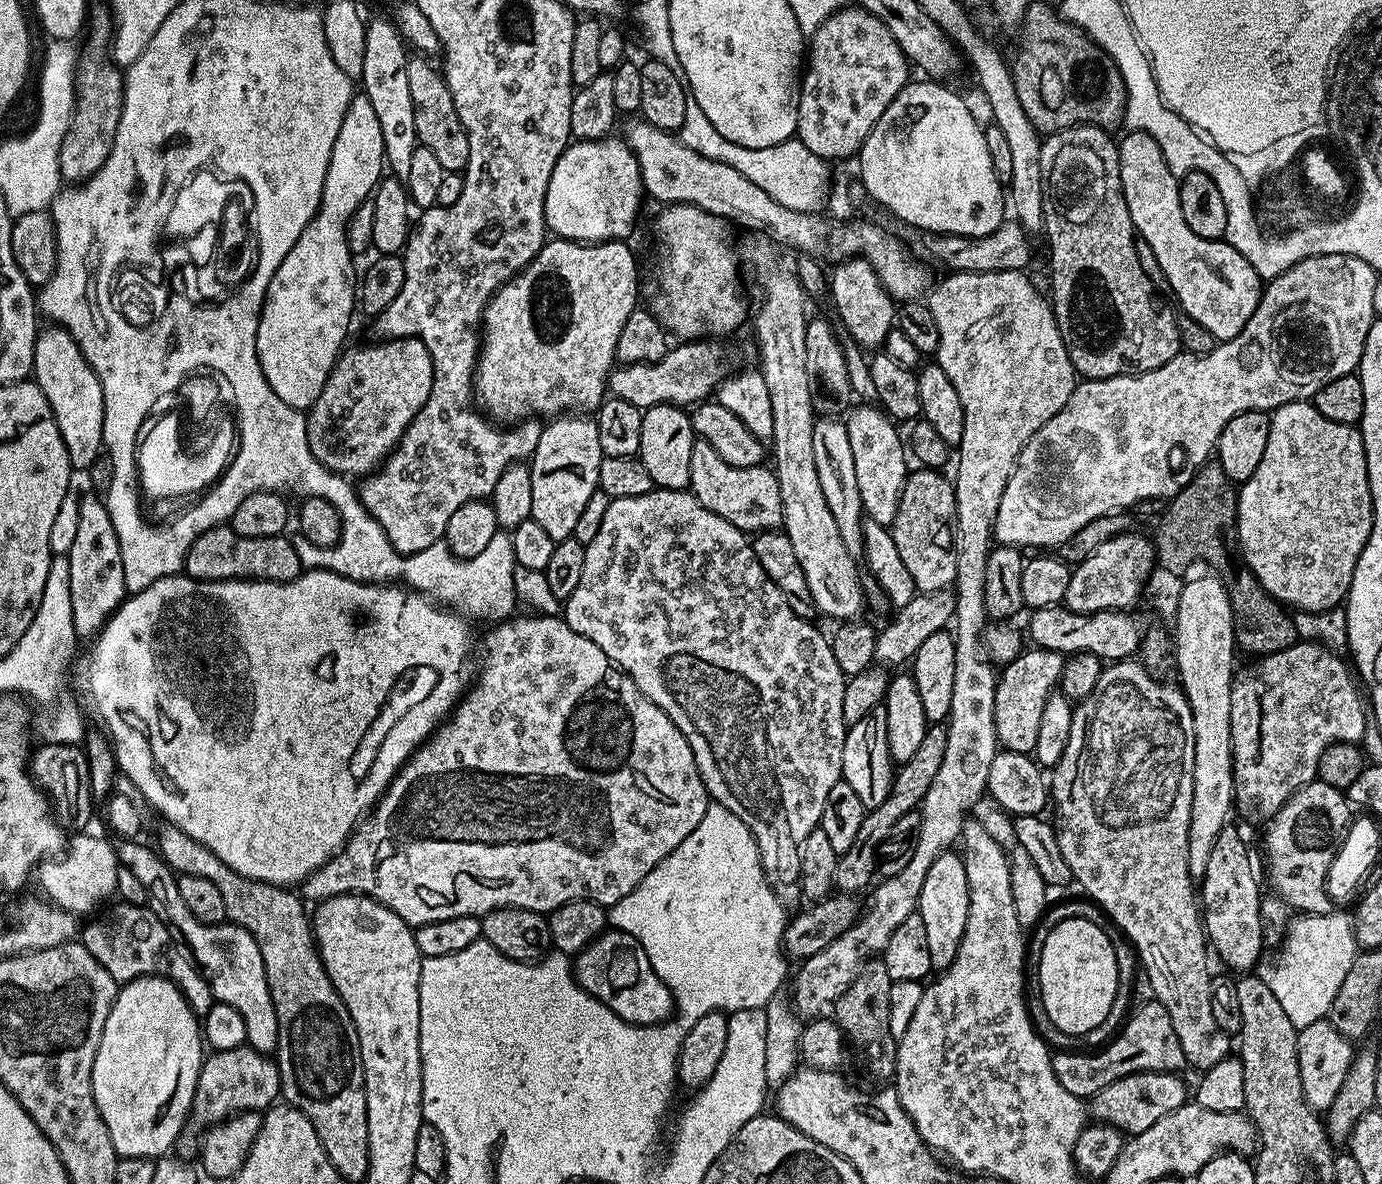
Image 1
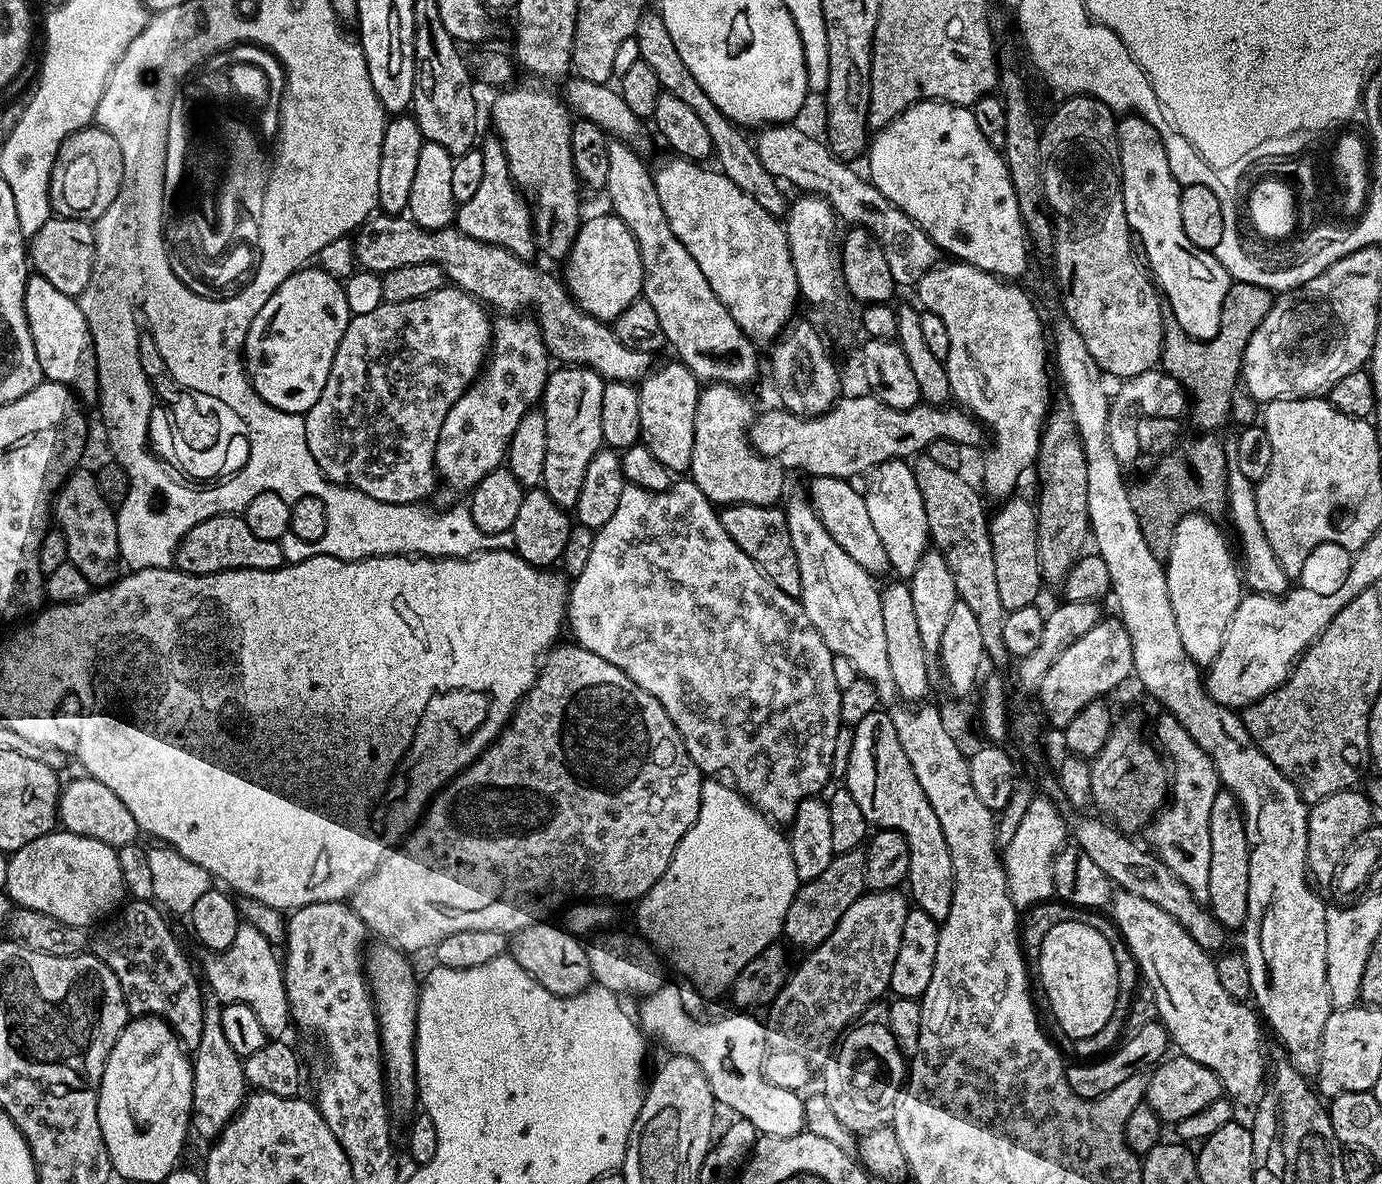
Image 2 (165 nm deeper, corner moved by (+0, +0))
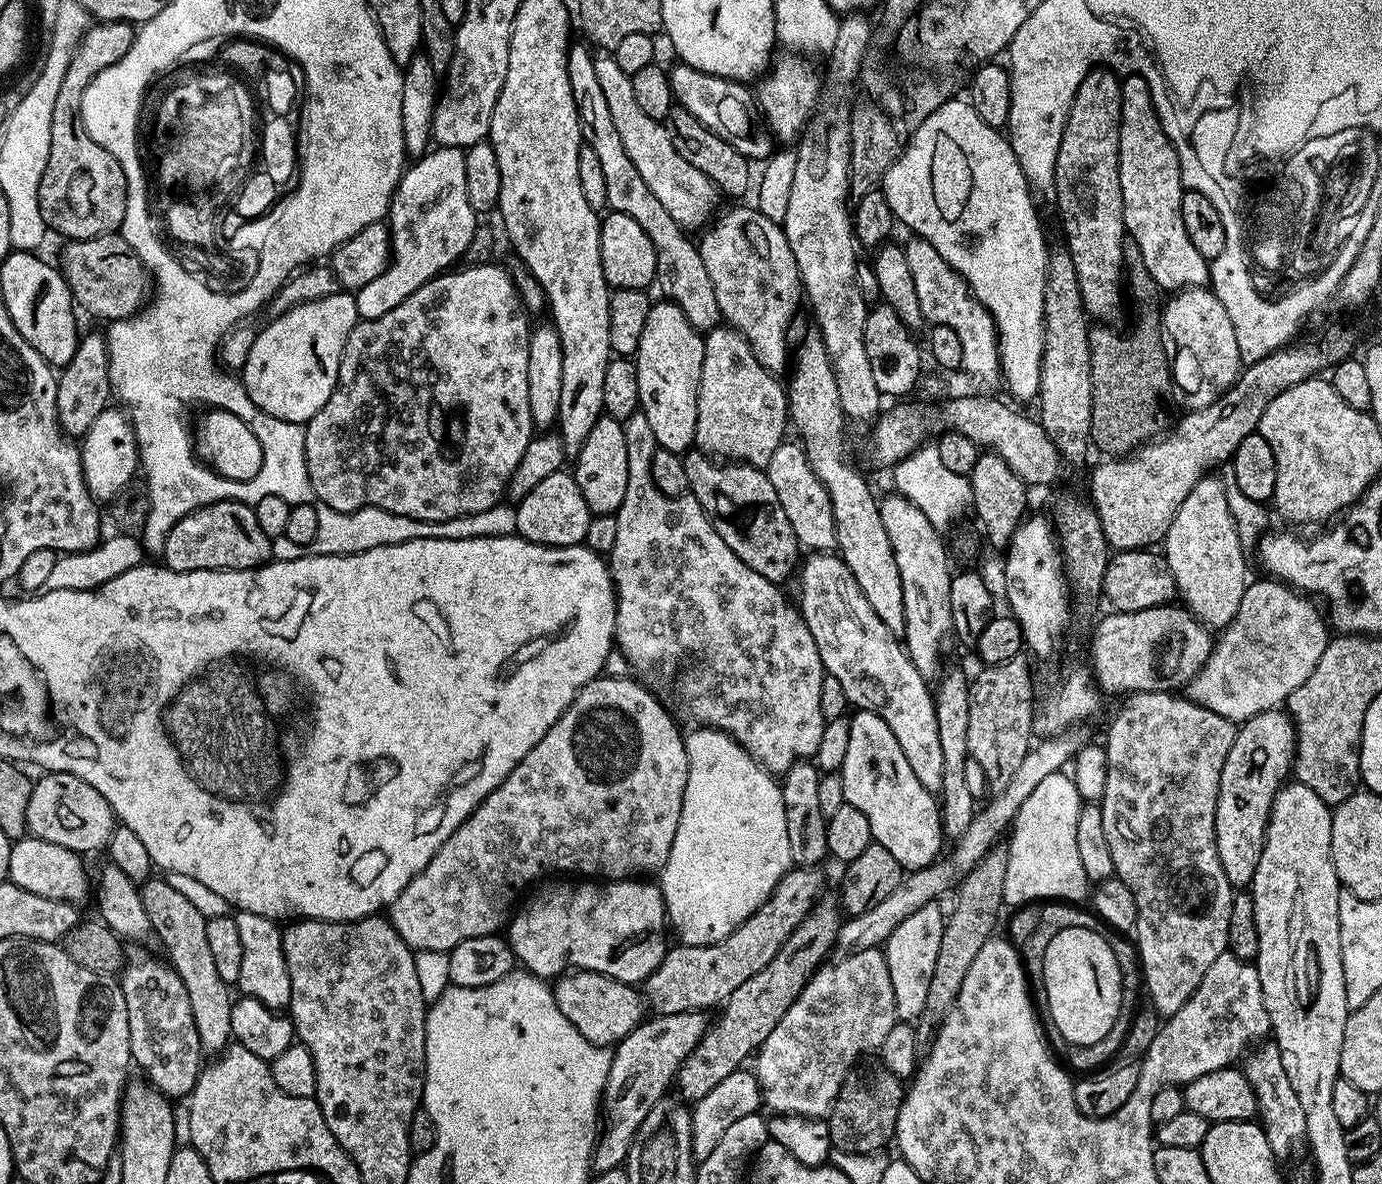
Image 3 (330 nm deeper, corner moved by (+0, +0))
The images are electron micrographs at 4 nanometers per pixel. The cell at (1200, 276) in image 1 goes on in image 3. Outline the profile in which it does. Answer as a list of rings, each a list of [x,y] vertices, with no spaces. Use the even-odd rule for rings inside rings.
[[[1128,74],[1120,81],[1120,185],[1124,203],[1125,233],[1142,250],[1142,262],[1161,290],[1199,288],[1210,280],[1209,261],[1194,250],[1190,234],[1182,226],[1182,198],[1185,189],[1179,177],[1179,158],[1172,140],[1164,133],[1162,122],[1150,98],[1146,78]]]

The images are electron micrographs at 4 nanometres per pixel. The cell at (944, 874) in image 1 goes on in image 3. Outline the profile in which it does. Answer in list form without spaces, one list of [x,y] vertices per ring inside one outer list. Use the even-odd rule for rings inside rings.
[[[860,710],[855,715],[850,719],[846,762],[839,771],[845,801],[866,814],[873,841],[886,846],[901,869],[930,866],[941,855],[940,847],[946,844],[937,797],[928,792],[926,786],[918,782],[914,770],[910,770],[910,762],[906,762],[906,754],[902,754],[898,738],[890,734],[890,726],[886,726],[876,712]]]

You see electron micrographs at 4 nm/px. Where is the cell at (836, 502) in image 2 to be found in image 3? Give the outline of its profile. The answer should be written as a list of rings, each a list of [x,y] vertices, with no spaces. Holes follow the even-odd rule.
[[[785,442],[774,450],[774,458],[770,458],[767,469],[770,486],[778,493],[778,502],[782,502],[782,510],[786,510],[786,518],[790,518],[790,526],[794,526],[794,538],[801,549],[813,552],[832,552],[836,546],[836,527],[834,526],[834,510],[830,506],[830,498],[826,486],[814,474],[808,465],[808,459],[799,443]]]

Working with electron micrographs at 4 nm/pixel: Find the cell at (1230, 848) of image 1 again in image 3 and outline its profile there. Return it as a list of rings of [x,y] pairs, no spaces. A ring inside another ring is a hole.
[[[1287,711],[1263,712],[1243,721],[1237,727],[1234,746],[1230,746],[1230,754],[1226,754],[1226,766],[1222,766],[1214,818],[1218,862],[1222,862],[1222,870],[1226,872],[1226,878],[1232,884],[1233,889],[1244,890],[1252,883],[1254,870],[1258,870],[1258,858],[1262,858],[1262,846],[1268,829],[1268,812],[1272,809],[1272,799],[1289,779],[1293,768],[1294,729]]]

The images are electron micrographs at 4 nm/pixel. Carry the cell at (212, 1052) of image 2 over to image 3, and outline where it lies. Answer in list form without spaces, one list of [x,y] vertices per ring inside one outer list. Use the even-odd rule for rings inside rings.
[[[149,878],[139,885],[142,906],[150,917],[155,939],[160,939],[163,955],[182,978],[186,986],[186,995],[190,998],[190,1010],[194,1010],[194,1026],[198,1026],[200,1051],[205,1057],[215,1058],[228,1047],[232,1040],[230,1010],[234,1003],[230,986],[222,982],[206,939],[206,922],[208,919],[198,914],[193,906],[167,878]]]

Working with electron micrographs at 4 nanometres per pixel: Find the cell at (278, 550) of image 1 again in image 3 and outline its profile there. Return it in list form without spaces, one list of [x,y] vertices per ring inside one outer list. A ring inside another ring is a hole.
[[[219,500],[195,508],[193,512],[184,513],[183,518],[176,522],[166,538],[162,564],[163,567],[175,572],[233,572],[258,568],[269,563],[273,555],[272,544],[273,541],[266,534],[262,534],[262,526],[258,526],[256,509],[251,503],[242,500]]]

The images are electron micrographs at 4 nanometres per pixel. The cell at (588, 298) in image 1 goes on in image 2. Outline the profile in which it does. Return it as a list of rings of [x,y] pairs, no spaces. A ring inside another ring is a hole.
[[[615,214],[608,216],[592,216],[581,223],[580,229],[576,231],[576,237],[563,261],[564,276],[563,283],[566,285],[569,296],[576,302],[576,307],[581,308],[586,314],[605,322],[614,322],[630,302],[641,299],[644,291],[644,267],[642,258],[638,254],[638,242],[634,242],[634,234]]]

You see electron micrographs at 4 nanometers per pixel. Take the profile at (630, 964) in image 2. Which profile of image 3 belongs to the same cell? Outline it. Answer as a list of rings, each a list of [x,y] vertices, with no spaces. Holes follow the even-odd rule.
[[[793,866],[789,868],[778,882],[778,886],[774,886],[770,898],[766,898],[766,902],[762,902],[760,909],[750,918],[746,918],[746,922],[742,922],[730,935],[722,938],[717,944],[690,946],[677,943],[676,948],[669,947],[658,968],[643,980],[642,995],[647,1007],[653,1013],[665,1016],[679,1012],[704,1012],[709,1010],[708,1008],[714,1007],[713,1009],[715,1009],[717,1006],[723,1005],[724,1001],[730,998],[730,994],[734,994],[734,990],[738,990],[738,986],[742,986],[742,982],[746,982],[746,978],[754,978],[754,974],[758,974],[758,970],[770,966],[770,958],[774,958],[774,954],[778,954],[778,950],[782,950],[782,942],[786,942],[786,938],[790,938],[790,934],[794,934],[794,930],[798,928],[798,922],[802,922],[802,918],[806,918],[806,914],[810,914],[813,904],[825,891],[824,876],[820,871],[819,867],[798,868]]]

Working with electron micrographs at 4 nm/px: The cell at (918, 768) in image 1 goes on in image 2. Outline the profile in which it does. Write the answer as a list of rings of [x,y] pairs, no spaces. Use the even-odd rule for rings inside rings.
[[[860,848],[849,852],[841,852],[832,857],[830,866],[818,874],[818,878],[806,880],[796,889],[790,902],[790,910],[786,910],[783,939],[796,948],[811,950],[816,948],[830,934],[834,934],[834,926],[842,922],[842,914],[854,906],[854,902],[866,891],[866,858]]]

